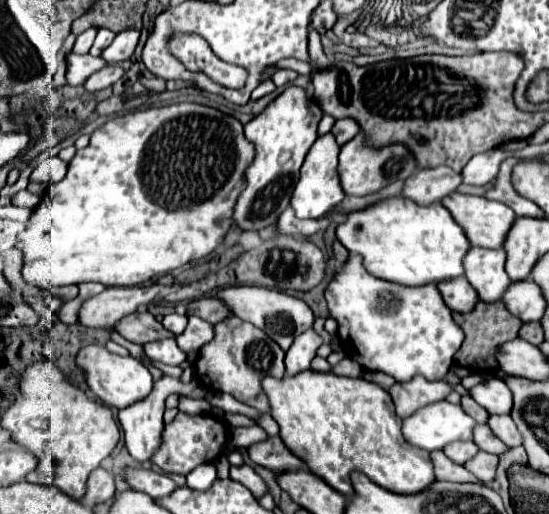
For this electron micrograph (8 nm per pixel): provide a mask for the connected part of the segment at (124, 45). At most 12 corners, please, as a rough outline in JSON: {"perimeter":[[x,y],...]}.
{"perimeter":[[124,30],[104,50],[108,64],[128,60],[140,30]]}

